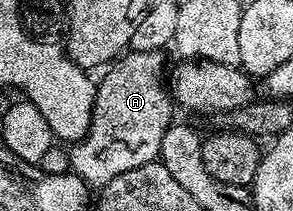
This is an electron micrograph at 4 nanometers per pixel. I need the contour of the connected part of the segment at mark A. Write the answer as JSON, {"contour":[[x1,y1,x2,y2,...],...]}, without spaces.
{"contour":[[161,50,156,52,126,51,124,55,113,61,106,71,110,72,99,80,89,132,68,149,69,167,73,175,78,176,86,184,104,186,107,182,111,182,111,178,119,178,119,174,127,174,127,170,135,170,135,166,143,166,160,157,163,136,167,134,169,125,175,120,173,116,175,101,167,91,165,81,167,76,165,55,166,53]]}

